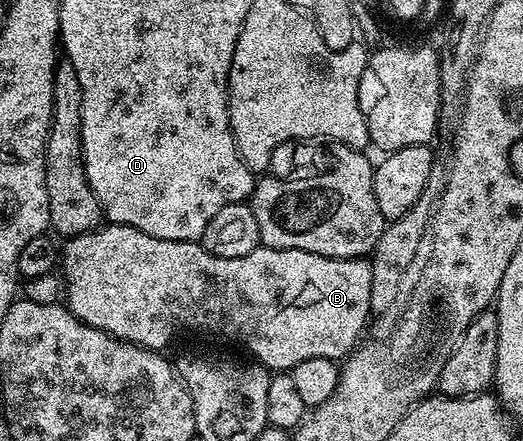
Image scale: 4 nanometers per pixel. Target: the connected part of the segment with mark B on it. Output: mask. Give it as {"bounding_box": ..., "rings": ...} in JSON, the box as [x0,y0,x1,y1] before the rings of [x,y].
{"bounding_box":[62,224,374,372],"rings":[[[104,224],[89,234],[75,234],[67,239],[62,246],[62,278],[66,283],[66,305],[72,311],[73,316],[81,318],[88,326],[104,330],[115,338],[121,338],[123,342],[133,342],[135,346],[145,346],[147,350],[163,351],[164,345],[175,336],[179,330],[209,330],[212,334],[221,334],[240,346],[249,350],[251,357],[261,366],[272,372],[290,372],[302,360],[314,360],[315,358],[343,359],[352,353],[361,341],[360,333],[368,322],[368,313],[372,310],[374,299],[372,297],[372,264],[364,258],[327,258],[318,256],[314,252],[302,252],[301,250],[275,250],[266,245],[250,252],[246,256],[237,258],[223,258],[206,252],[199,241],[179,242],[178,240],[162,240],[150,236],[133,226],[117,226]]]}

